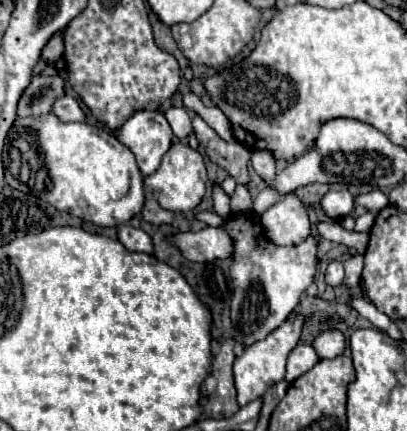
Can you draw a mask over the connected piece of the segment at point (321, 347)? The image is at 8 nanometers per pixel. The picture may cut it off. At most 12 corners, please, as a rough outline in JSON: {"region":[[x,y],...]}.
{"region":[[329,330],[313,340],[319,358],[343,354],[345,338]]}

